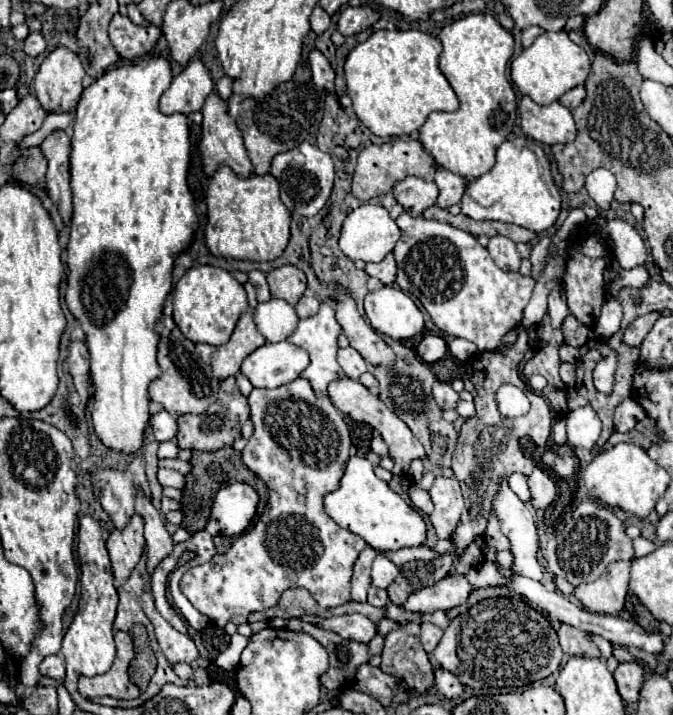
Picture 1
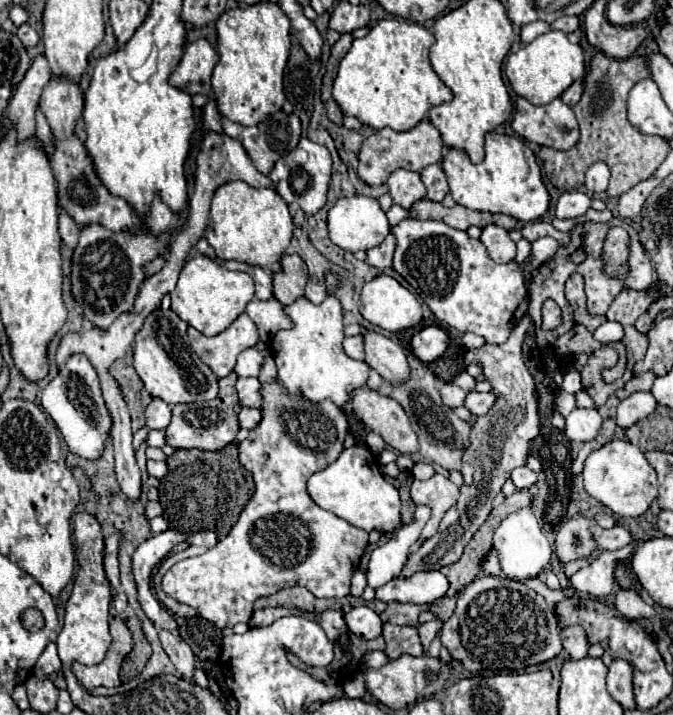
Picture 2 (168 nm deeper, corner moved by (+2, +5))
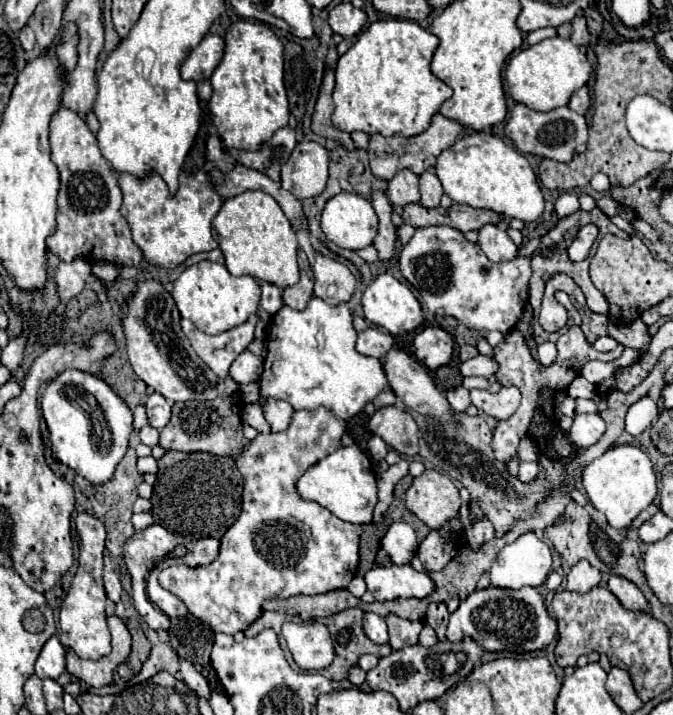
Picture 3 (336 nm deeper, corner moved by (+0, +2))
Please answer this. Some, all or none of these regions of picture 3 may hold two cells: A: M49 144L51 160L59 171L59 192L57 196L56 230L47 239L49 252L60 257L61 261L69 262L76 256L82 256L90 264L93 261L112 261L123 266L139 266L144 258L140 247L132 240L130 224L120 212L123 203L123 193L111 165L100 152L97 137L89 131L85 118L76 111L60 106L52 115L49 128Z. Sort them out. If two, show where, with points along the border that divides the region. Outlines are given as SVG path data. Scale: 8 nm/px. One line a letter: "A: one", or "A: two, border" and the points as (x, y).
A: one

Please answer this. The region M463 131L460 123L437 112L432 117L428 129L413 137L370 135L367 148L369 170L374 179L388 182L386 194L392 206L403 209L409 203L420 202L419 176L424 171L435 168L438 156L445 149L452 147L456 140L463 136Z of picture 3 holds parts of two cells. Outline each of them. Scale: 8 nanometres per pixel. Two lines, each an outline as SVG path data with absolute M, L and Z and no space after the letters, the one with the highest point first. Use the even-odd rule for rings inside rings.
M437 112L432 117L430 126L426 131L413 137L384 136L379 134L370 135L367 148L369 157L369 170L374 179L390 181L402 169L412 171L414 175L420 176L424 171L435 168L438 156L442 151L452 147L456 140L463 136L463 128L457 121L443 117Z
M402 169L388 181L386 194L392 206L399 209L403 209L409 203L419 203L419 176L408 169Z

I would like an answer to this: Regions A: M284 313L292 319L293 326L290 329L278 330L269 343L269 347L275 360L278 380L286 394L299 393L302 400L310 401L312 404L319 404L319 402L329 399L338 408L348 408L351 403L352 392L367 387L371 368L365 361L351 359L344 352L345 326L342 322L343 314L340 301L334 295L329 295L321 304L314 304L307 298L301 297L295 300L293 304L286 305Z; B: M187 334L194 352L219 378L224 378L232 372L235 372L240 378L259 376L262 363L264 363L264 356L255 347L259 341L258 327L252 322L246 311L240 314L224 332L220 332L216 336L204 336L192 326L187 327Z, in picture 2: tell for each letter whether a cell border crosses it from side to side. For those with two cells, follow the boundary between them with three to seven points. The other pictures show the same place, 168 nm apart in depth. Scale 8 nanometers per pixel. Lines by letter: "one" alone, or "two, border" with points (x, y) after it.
A: one
B: two, border (254, 347), (246, 347), (236, 357), (233, 371)

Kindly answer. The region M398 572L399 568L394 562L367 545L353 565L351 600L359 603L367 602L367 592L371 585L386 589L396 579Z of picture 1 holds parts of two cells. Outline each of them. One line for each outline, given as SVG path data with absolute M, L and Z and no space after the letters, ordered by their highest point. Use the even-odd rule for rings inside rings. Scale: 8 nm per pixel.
M367 545L353 565L351 577L351 600L359 603L367 602L368 588L371 587L371 568L374 558L377 556L376 550Z
M378 553L372 562L371 568L371 585L374 587L386 589L396 576L398 576L399 568L387 557L383 557Z

